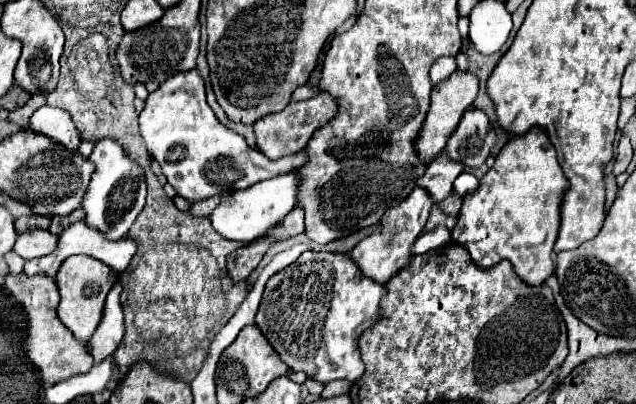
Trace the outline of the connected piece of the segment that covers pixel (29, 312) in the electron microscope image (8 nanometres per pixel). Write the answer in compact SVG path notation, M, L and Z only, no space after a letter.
M43 275L33 277L29 281L29 291L25 293L29 293L29 295L23 295L23 303L21 303L29 321L29 331L25 337L25 355L39 369L43 385L49 381L63 381L71 375L87 371L87 367L91 367L91 355L87 351L87 345L79 343L57 317L59 291L55 281Z

